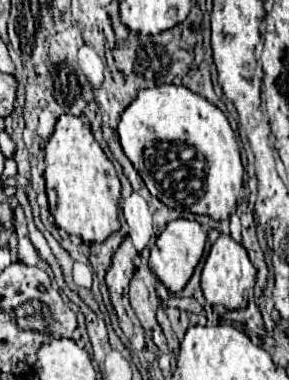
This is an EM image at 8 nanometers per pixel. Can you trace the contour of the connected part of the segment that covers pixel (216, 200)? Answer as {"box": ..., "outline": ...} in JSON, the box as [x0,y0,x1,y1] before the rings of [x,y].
{"box":[119,87,243,221],"outline":[[[187,87],[143,89],[121,115],[119,139],[153,197],[175,211],[209,215],[215,221],[229,219],[243,189],[243,165],[235,133],[213,103]]]}

